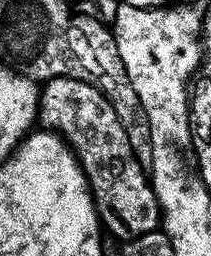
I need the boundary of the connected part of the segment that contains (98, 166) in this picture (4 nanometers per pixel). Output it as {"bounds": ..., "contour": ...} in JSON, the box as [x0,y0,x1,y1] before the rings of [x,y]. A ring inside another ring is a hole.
{"bounds":[37,75,160,239],"contour":[[[78,75],[50,78],[39,94],[37,117],[47,124],[44,126],[50,132],[59,134],[79,158],[79,166],[87,176],[87,186],[91,188],[91,197],[95,200],[95,210],[110,236],[130,239],[160,228],[158,199],[145,166],[133,155],[125,127],[121,127],[117,111],[113,111],[109,99],[98,85]]]}

